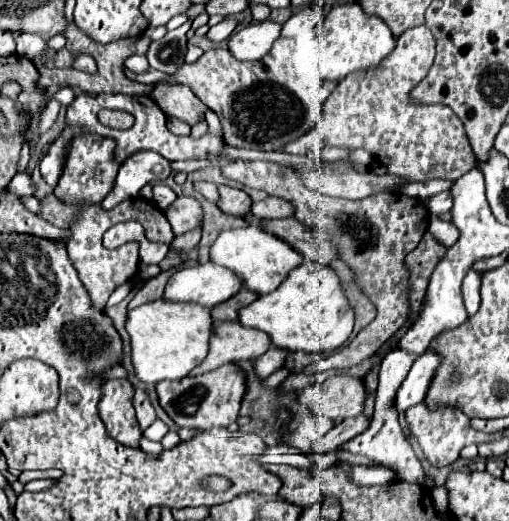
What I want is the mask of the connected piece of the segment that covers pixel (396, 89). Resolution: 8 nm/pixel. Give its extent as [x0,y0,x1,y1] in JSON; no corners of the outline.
[313,25,473,183]

